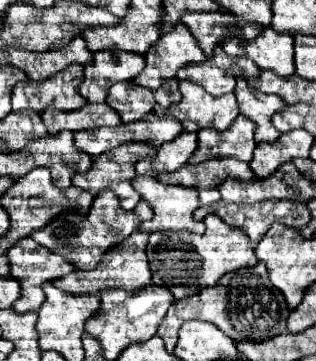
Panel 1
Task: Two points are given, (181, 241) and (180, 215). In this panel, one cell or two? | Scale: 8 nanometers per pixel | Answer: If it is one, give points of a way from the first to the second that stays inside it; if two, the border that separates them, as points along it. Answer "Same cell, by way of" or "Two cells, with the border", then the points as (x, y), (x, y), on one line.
Two cells, with the border (150, 233), (164, 231), (176, 232), (184, 230), (194, 232), (198, 235), (203, 235), (206, 230), (206, 226), (203, 221)

